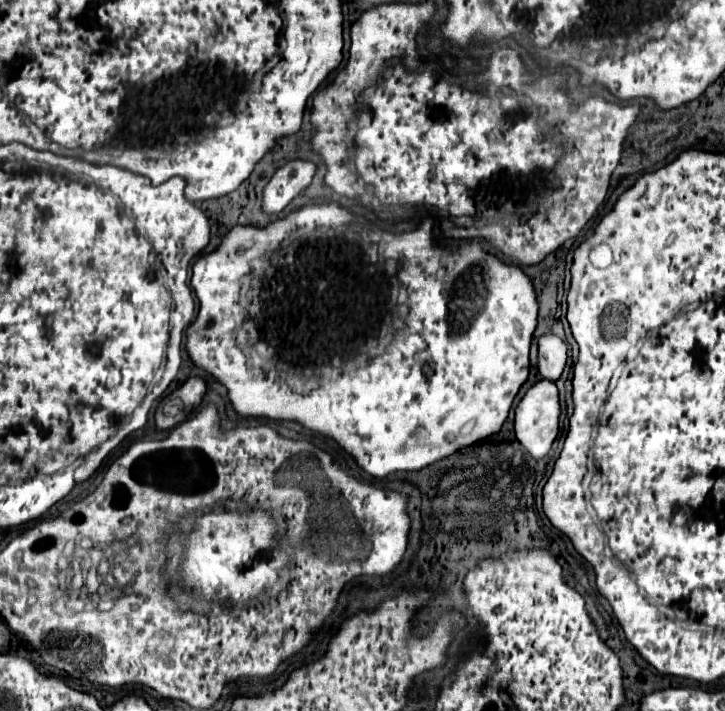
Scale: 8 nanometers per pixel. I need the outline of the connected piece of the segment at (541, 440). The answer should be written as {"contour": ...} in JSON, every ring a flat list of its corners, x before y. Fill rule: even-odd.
{"contour":[[540,380,534,386,530,386,530,390,524,394,524,398,520,400,520,404,516,406,516,420,514,420,514,430,516,430,516,438,518,442,536,458,544,458,552,446,552,442,558,436,558,418,560,418,560,396,558,396,558,388,554,382,550,380]]}

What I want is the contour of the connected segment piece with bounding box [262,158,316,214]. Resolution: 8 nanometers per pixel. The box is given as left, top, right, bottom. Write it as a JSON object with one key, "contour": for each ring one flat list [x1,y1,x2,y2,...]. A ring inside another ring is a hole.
{"contour":[[290,160,276,170,268,186,264,188,262,208,266,214,282,212,292,198,310,186,316,174,316,164,310,160]]}

